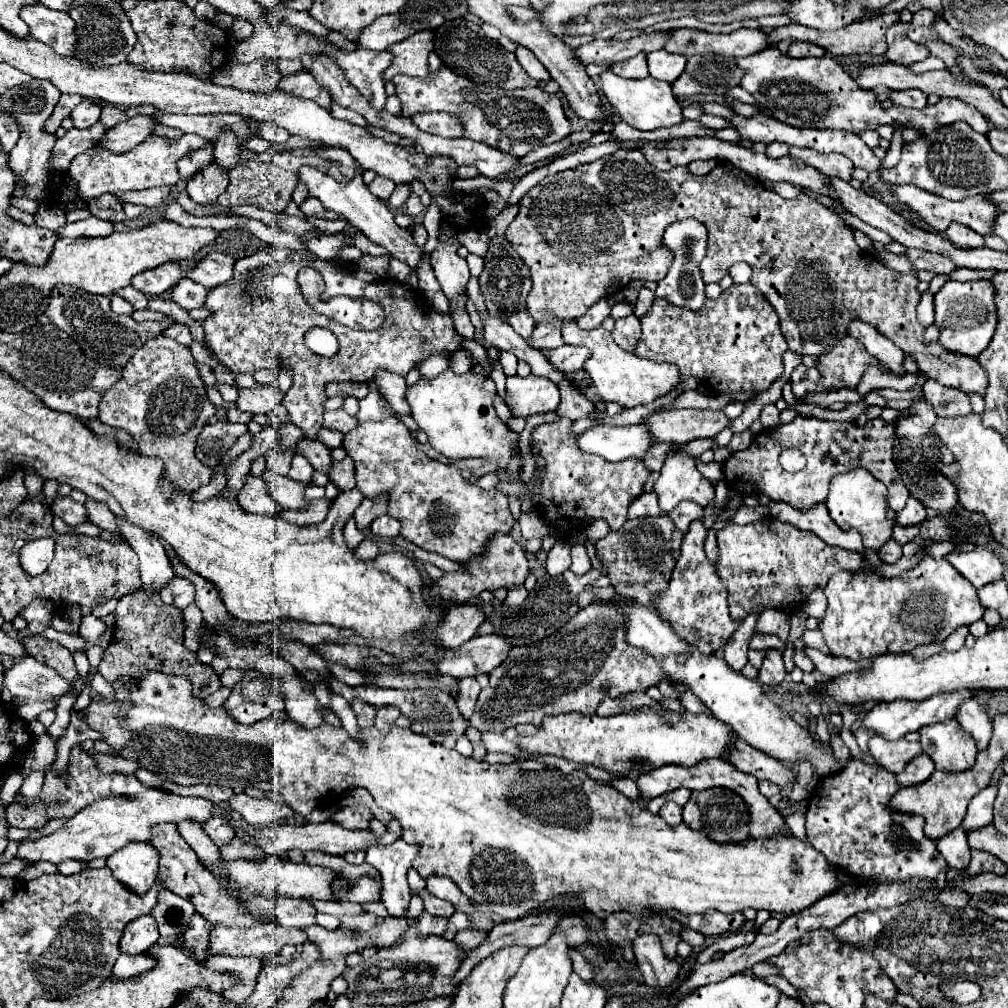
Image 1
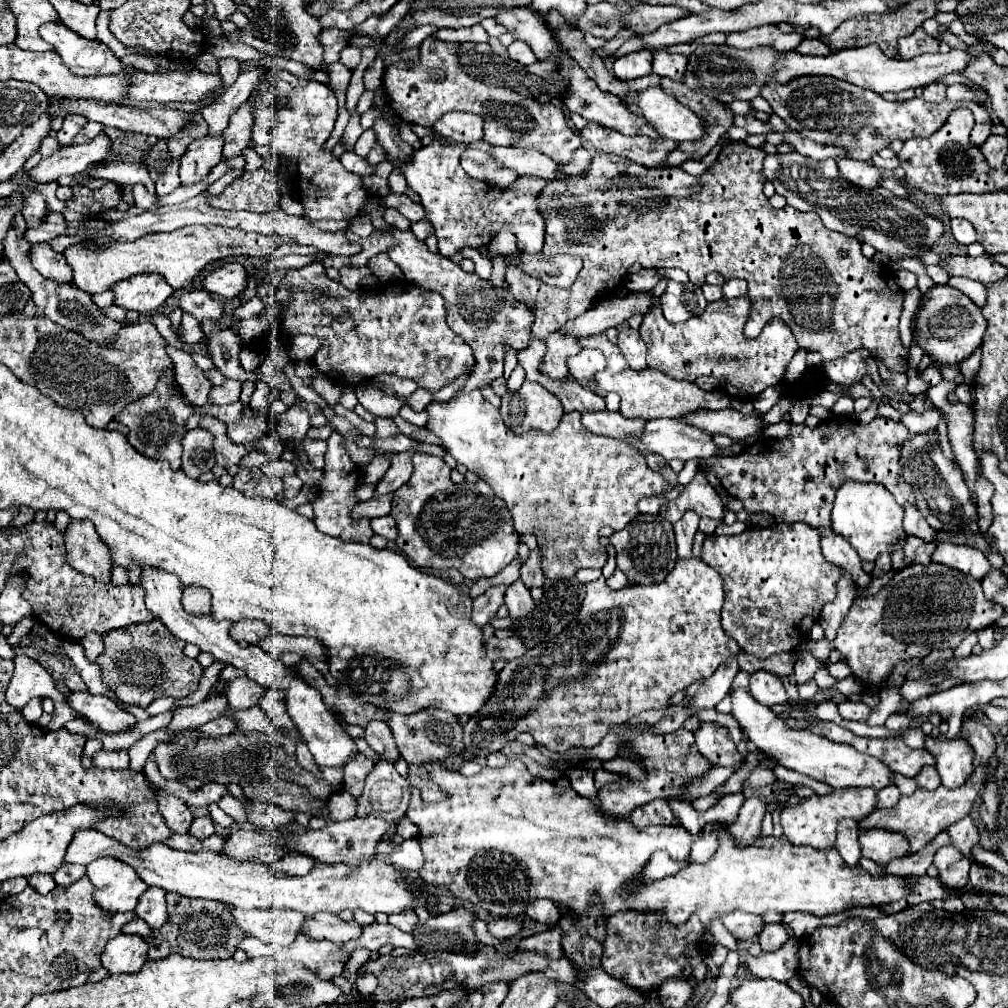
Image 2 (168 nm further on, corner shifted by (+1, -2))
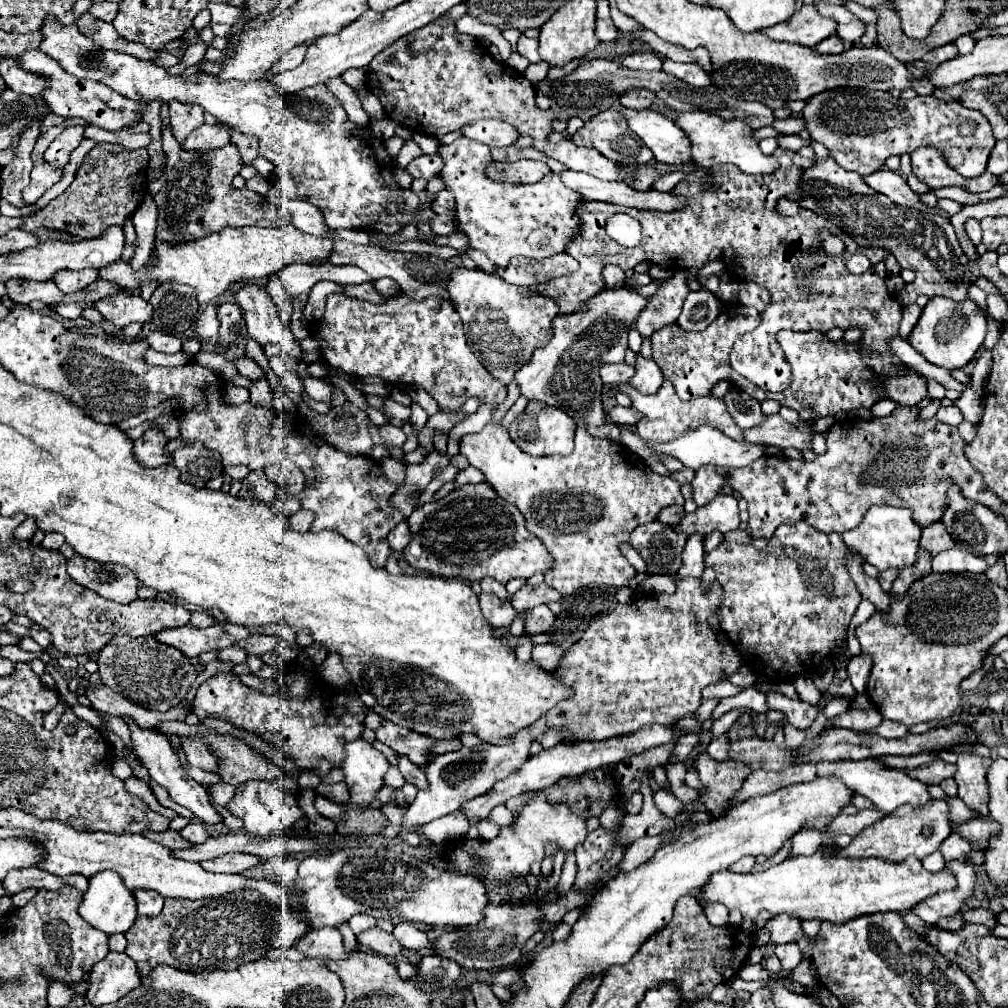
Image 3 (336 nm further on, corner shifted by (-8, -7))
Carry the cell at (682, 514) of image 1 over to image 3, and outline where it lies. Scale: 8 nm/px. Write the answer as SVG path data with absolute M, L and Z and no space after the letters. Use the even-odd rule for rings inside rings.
M692 534L682 552L682 566L676 574L676 580L682 578L702 578L704 572L704 538L700 534Z

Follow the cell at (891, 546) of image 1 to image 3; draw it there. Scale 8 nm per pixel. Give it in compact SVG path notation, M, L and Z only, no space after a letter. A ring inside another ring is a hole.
M888 568L888 570L880 572L878 582L880 582L880 586L882 586L882 590L884 590L884 592L890 592L892 582L896 580L896 576L898 576L898 570L896 570L896 568Z

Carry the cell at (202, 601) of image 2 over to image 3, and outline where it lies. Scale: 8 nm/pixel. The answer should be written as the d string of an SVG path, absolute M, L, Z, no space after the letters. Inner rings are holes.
M194 612L194 614L192 614L192 620L190 620L190 624L196 626L196 628L208 628L208 626L212 626L214 622L216 622L214 616L208 616L208 614L202 614L202 612Z

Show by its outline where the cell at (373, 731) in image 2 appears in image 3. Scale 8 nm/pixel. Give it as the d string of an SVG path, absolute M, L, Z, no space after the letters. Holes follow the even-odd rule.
M402 756L402 758L400 758L398 768L400 768L400 772L404 774L406 782L414 784L418 790L428 788L428 780L426 780L426 776L424 776L424 770L420 770L416 764L410 764L410 762L408 762L408 758L404 758L404 756Z

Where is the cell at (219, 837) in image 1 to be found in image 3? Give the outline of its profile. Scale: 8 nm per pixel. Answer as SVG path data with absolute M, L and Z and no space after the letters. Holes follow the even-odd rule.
M190 822L186 828L180 830L180 836L192 844L202 844L208 838L208 832L204 830L202 822Z

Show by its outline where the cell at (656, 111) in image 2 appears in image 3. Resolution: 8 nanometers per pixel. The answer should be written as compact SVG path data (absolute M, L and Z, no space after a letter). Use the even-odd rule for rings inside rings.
M684 112L680 114L676 124L690 136L692 156L696 166L700 168L710 168L716 164L734 164L746 174L772 174L780 166L778 160L760 150L760 142L754 140L754 128L750 128L744 118L724 120L712 112Z

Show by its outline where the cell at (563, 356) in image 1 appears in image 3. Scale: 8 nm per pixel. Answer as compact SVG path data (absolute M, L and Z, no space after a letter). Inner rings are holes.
M622 362L622 364L604 364L600 370L600 376L604 380L604 384L622 384L628 382L632 376L636 374L634 366Z

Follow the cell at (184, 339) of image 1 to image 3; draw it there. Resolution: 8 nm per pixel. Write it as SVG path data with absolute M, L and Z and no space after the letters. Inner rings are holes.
M210 304L200 314L198 328L196 330L198 330L198 334L202 338L210 338L210 336L216 336L218 334L218 328L220 328L220 322L218 322L218 316L216 316L216 304Z

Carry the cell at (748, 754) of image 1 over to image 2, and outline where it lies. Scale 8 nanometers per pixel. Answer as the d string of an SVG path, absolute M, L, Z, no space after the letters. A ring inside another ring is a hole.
M701 721L699 729L695 731L695 745L699 753L713 765L713 767L739 767L743 765L743 757L737 751L737 745L729 737L729 729L717 723Z

